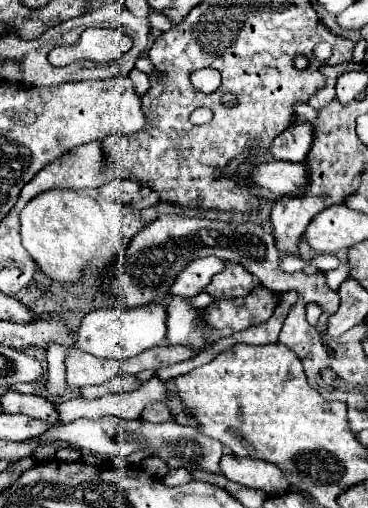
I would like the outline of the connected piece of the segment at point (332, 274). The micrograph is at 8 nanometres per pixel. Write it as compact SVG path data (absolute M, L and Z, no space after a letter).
M340 263L336 269L332 269L332 271L326 271L326 279L328 279L328 287L332 289L332 291L338 291L340 285L342 285L342 281L346 279L346 275L348 275L349 265L346 263Z

